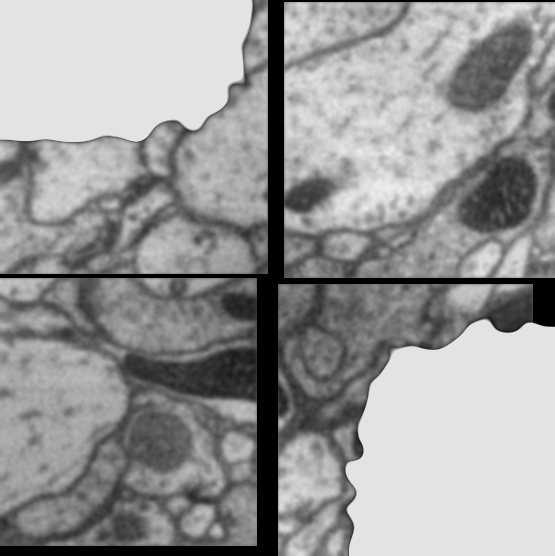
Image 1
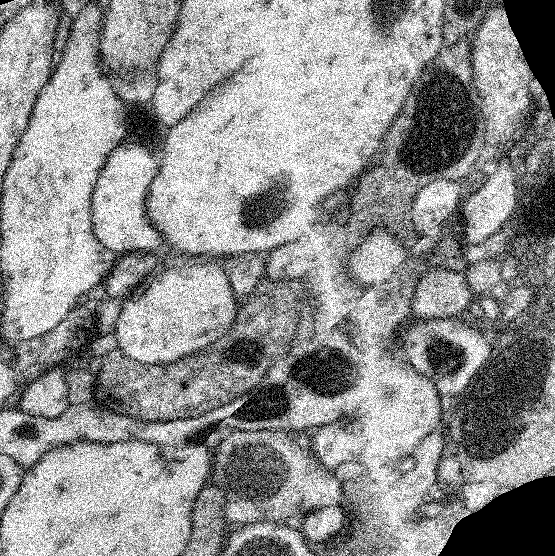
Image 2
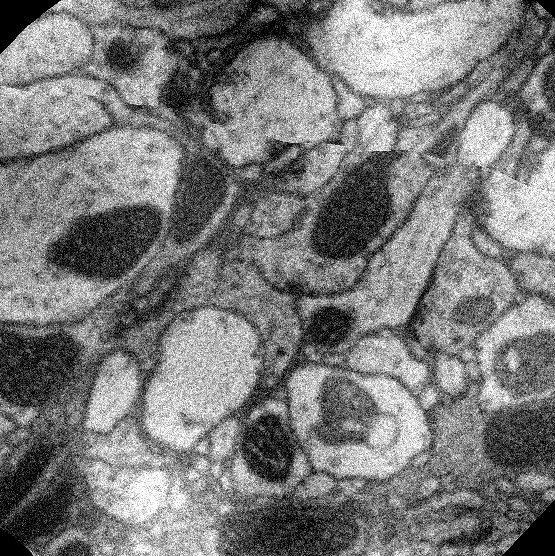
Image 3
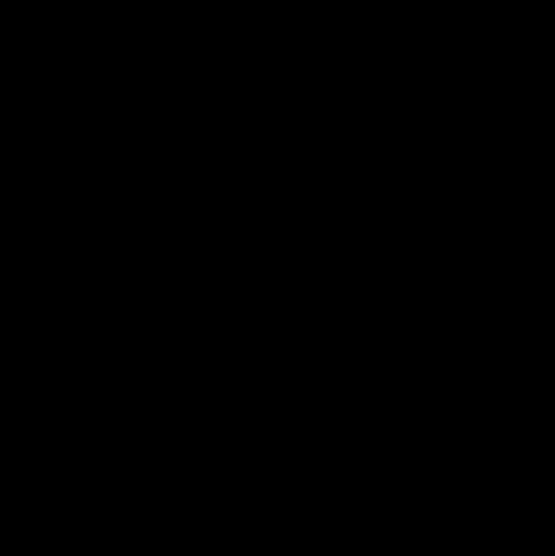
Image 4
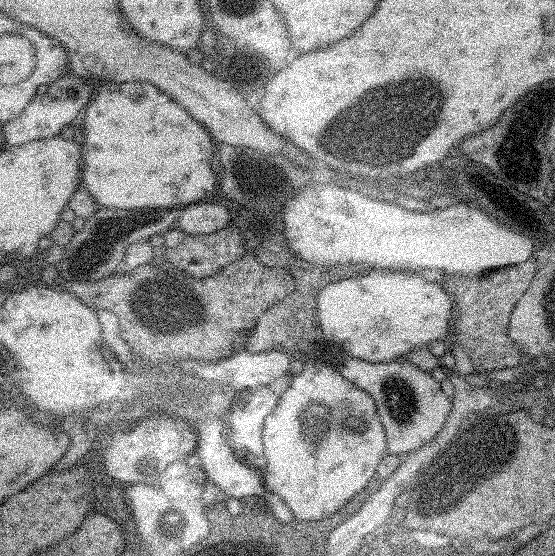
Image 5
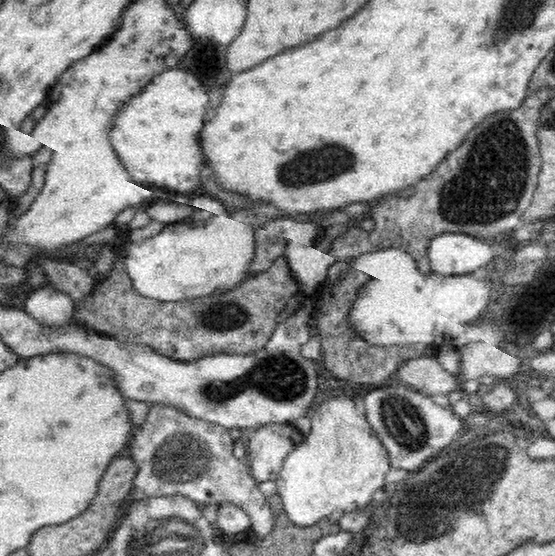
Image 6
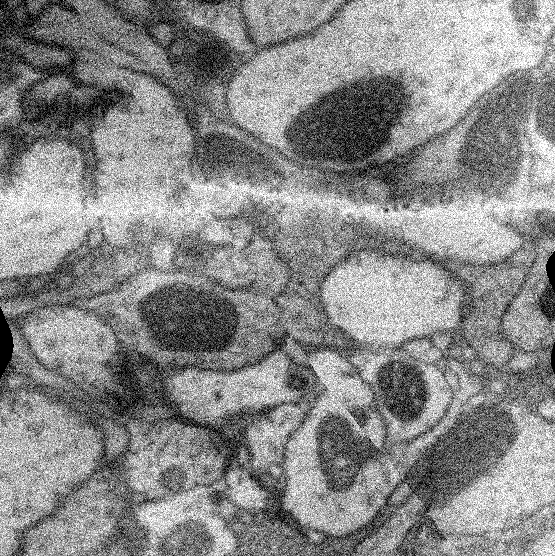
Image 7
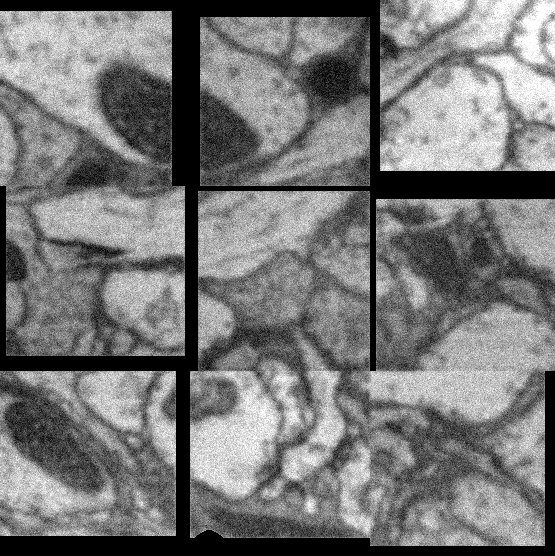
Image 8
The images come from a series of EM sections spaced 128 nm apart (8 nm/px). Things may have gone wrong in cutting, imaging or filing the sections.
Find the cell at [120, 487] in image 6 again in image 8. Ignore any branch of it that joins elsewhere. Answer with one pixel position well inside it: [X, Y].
[504, 515]

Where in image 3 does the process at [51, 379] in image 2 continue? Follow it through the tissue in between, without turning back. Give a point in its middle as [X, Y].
[491, 127]

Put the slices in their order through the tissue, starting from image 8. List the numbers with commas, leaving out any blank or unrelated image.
8, 5, 7, 3, 6, 2, 1

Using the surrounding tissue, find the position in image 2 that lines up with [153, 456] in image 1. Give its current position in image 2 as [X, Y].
[260, 486]

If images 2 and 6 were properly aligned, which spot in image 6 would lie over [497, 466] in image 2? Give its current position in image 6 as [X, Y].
[416, 555]

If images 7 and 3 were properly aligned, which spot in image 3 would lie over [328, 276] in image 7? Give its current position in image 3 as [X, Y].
[234, 316]

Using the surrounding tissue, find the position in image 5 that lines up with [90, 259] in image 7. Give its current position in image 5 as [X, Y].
[67, 245]

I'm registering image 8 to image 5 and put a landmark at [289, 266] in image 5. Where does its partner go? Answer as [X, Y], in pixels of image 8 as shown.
[261, 276]

